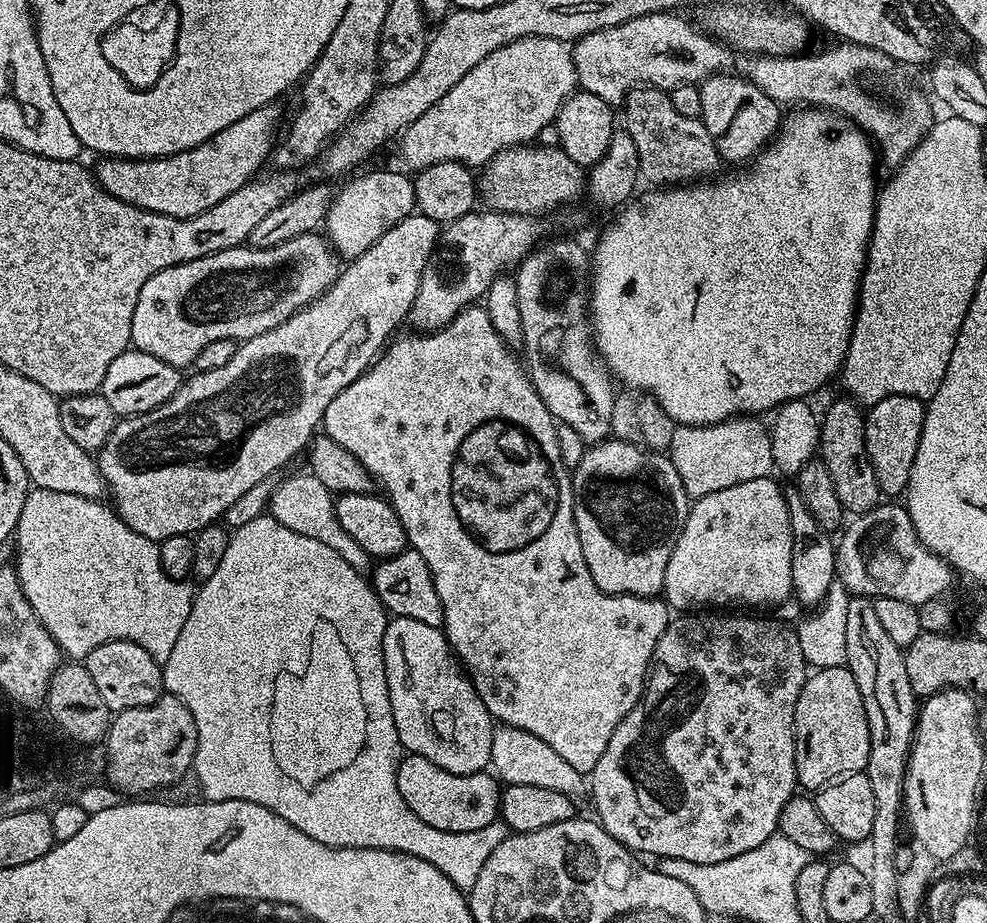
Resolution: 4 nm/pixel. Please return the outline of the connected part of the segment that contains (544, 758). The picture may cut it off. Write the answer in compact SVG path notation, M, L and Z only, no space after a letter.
M497 723L492 730L490 742L491 771L505 785L514 786L542 786L542 790L558 790L560 794L566 794L573 798L585 795L586 780L566 758L559 756L550 745L542 742L542 738L530 734L530 730L518 730L508 724Z

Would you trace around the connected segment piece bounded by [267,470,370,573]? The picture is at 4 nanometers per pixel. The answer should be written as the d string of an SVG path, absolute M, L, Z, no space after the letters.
M301 470L286 477L281 484L277 483L272 489L272 499L268 502L267 511L275 520L282 522L282 526L295 530L298 534L306 534L306 538L314 538L317 542L338 550L338 554L342 554L342 558L346 558L346 562L350 562L354 570L362 573L369 571L368 552L362 550L362 546L358 546L358 542L354 542L354 538L350 538L350 534L342 530L342 522L338 522L334 493L322 486L322 482L318 482L318 478L314 478L311 472Z

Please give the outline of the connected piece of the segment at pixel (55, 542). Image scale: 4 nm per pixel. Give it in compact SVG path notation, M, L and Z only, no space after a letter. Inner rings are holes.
M33 487L29 491L22 506L19 536L24 544L36 544L35 599L40 621L55 638L61 653L73 661L83 661L90 650L98 650L106 642L125 640L142 646L162 666L174 651L174 642L178 642L186 618L190 618L197 589L191 579L175 580L165 574L159 543L130 530L107 503L100 503L104 502L78 494L58 494L58 490Z

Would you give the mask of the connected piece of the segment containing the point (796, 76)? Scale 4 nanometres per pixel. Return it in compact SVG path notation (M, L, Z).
M836 42L833 48L824 48L821 52L805 51L794 56L752 56L742 68L743 75L753 80L764 93L781 106L811 106L822 108L845 116L852 120L862 131L870 137L873 145L878 149L878 156L891 166L903 164L904 159L920 145L927 132L934 123L932 116L933 101L920 88L912 85L907 76L905 65L887 57L879 50L868 49L866 46Z

